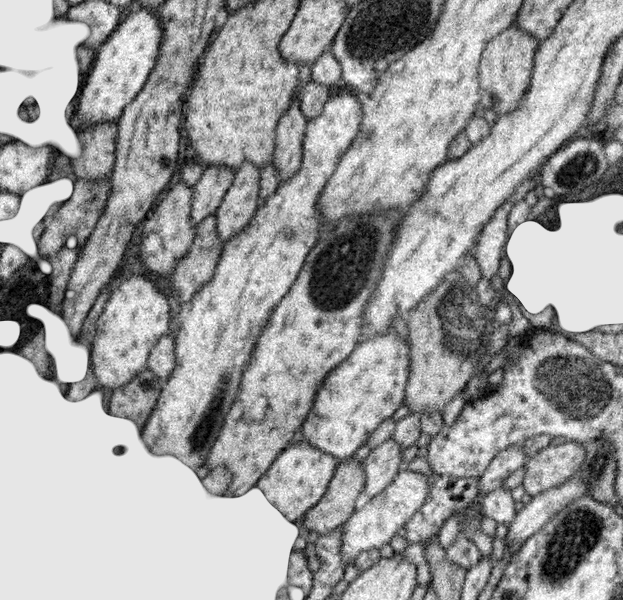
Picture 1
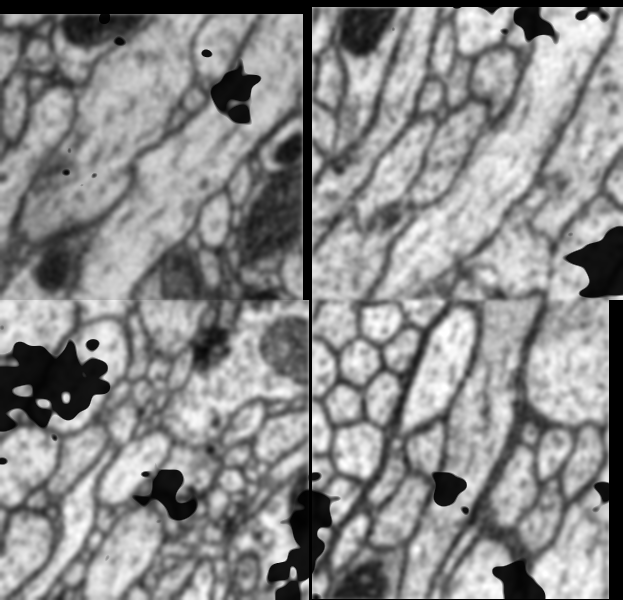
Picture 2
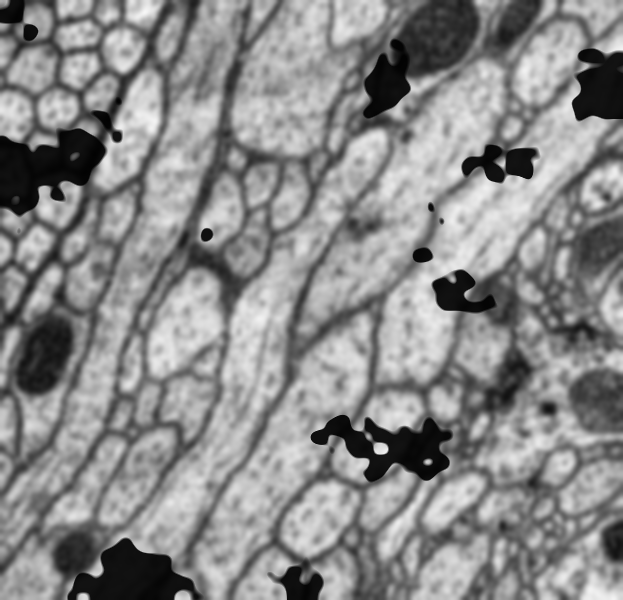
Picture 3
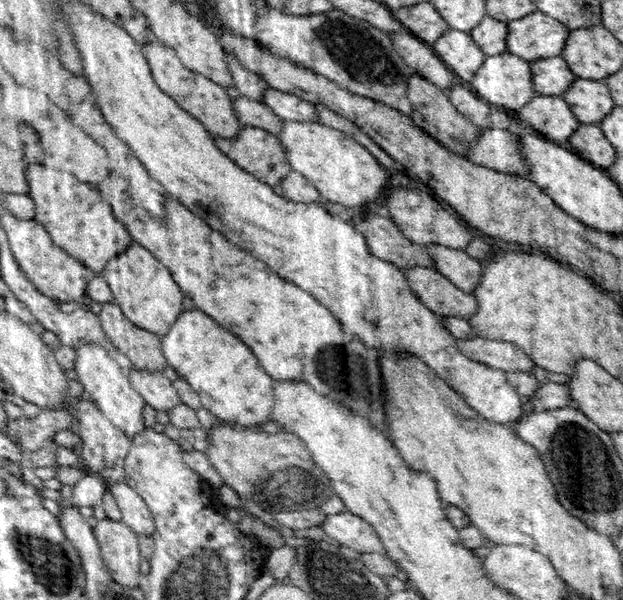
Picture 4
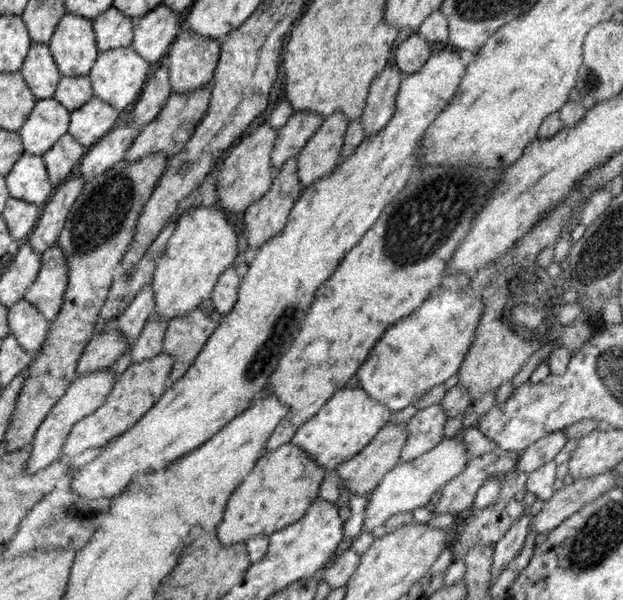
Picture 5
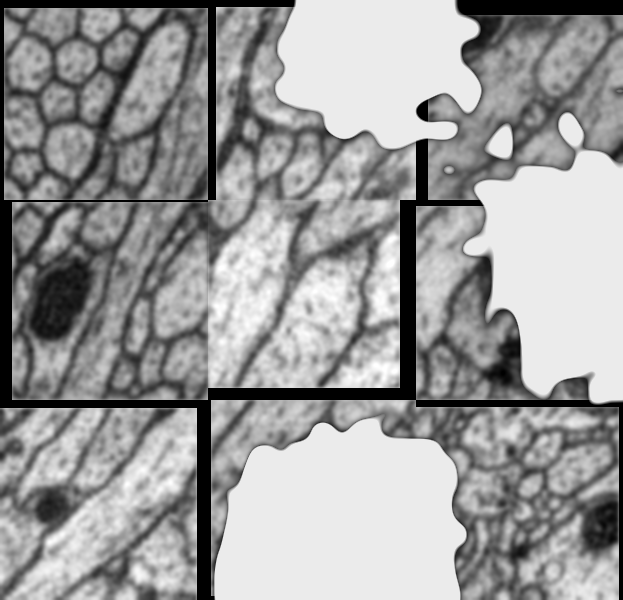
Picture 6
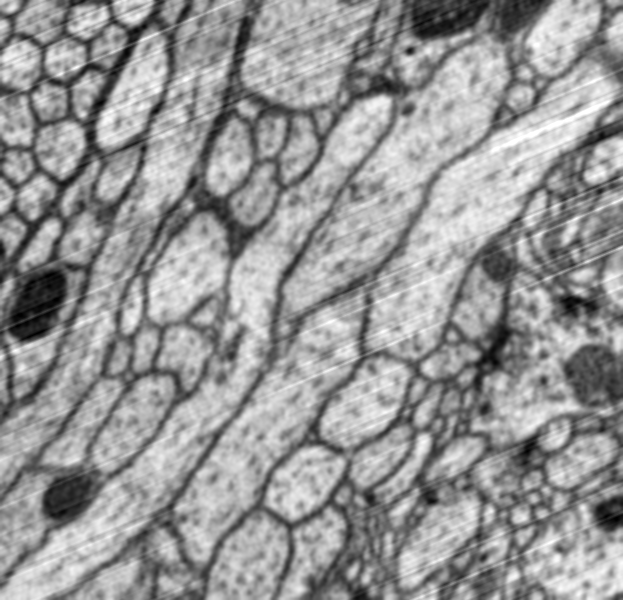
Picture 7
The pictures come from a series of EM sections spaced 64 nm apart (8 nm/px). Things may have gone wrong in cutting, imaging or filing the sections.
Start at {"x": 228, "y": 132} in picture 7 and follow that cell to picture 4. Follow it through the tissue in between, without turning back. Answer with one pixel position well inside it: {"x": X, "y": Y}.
{"x": 423, "y": 222}

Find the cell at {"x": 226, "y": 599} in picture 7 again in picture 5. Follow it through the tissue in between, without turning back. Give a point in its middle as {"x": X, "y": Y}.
{"x": 286, "y": 482}

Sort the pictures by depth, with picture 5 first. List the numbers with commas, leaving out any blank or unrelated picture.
5, 1, 4, 2, 6, 3, 7

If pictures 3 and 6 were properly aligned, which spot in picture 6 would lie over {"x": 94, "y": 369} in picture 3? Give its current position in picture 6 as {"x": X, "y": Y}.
{"x": 103, "y": 320}

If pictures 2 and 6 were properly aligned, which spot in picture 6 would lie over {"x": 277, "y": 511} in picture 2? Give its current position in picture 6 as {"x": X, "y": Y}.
{"x": 567, "y": 542}

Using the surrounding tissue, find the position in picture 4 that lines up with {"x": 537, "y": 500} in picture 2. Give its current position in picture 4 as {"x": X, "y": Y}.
{"x": 417, "y": 244}

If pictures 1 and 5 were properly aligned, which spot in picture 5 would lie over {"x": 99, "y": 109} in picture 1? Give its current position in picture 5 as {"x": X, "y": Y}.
{"x": 199, "y": 32}

